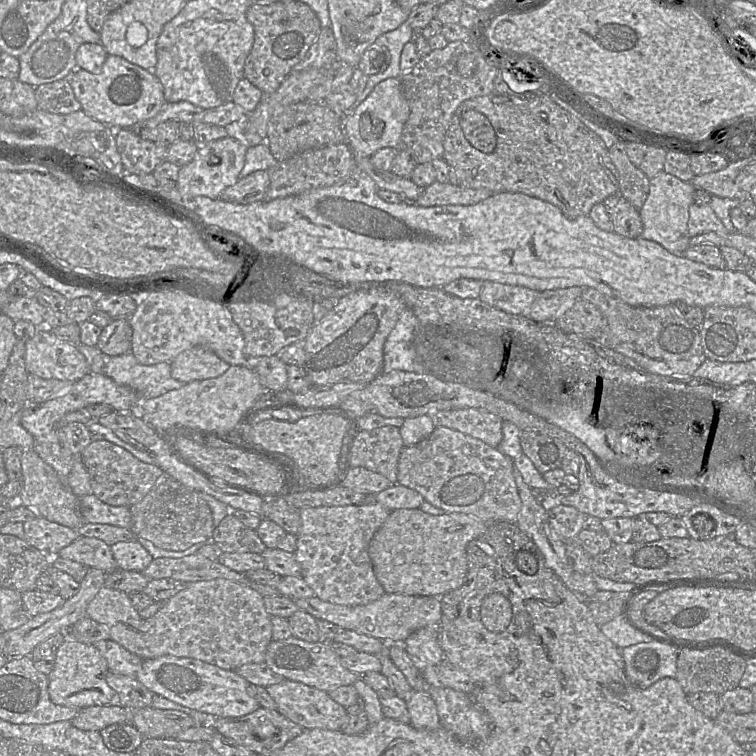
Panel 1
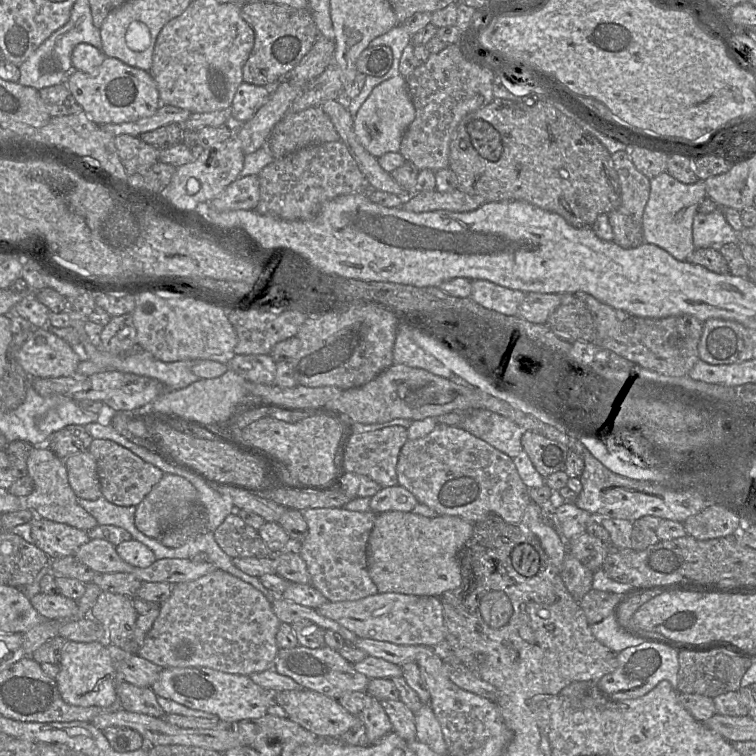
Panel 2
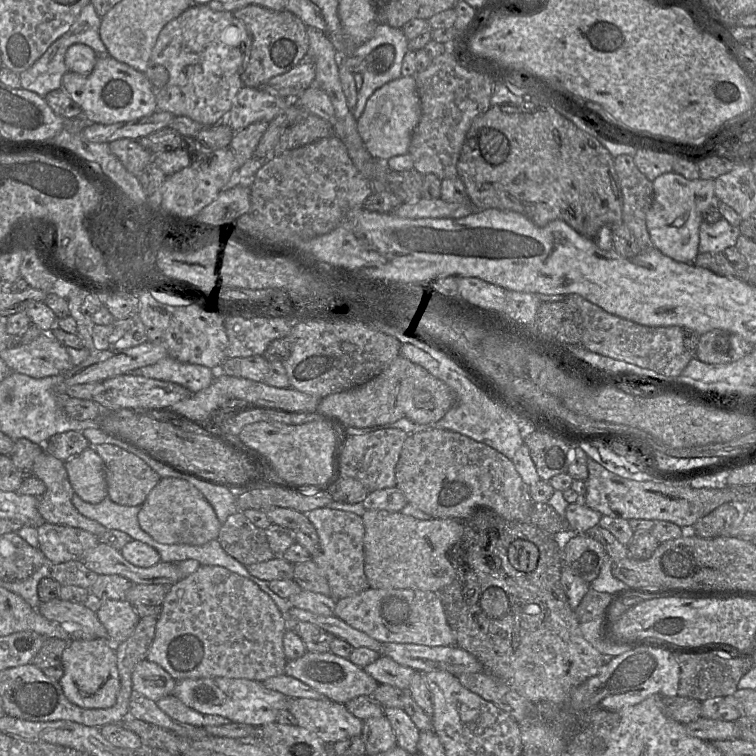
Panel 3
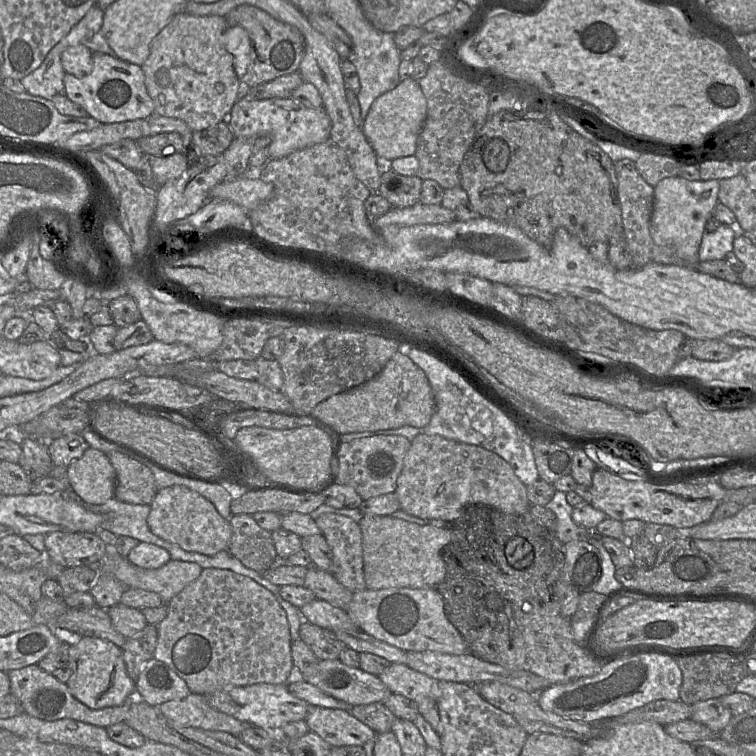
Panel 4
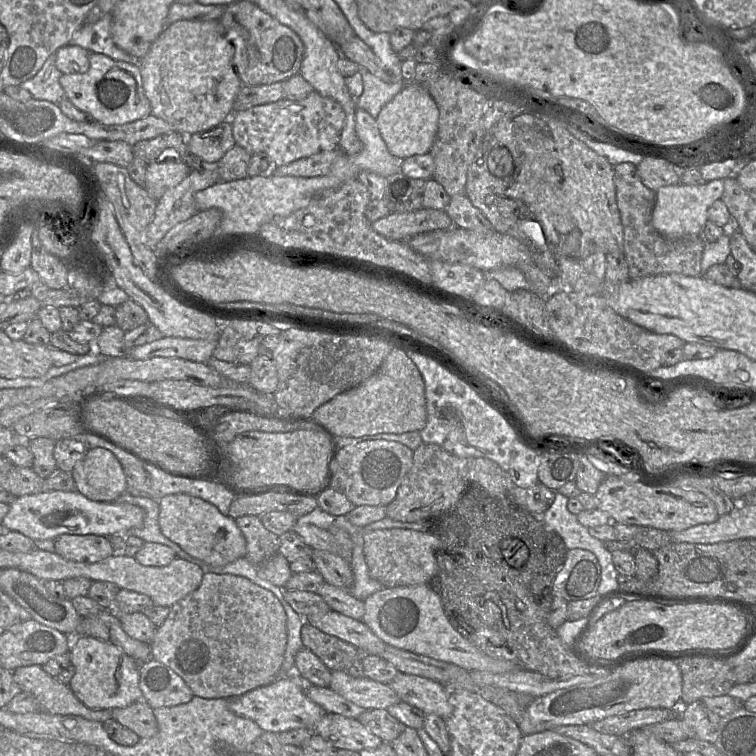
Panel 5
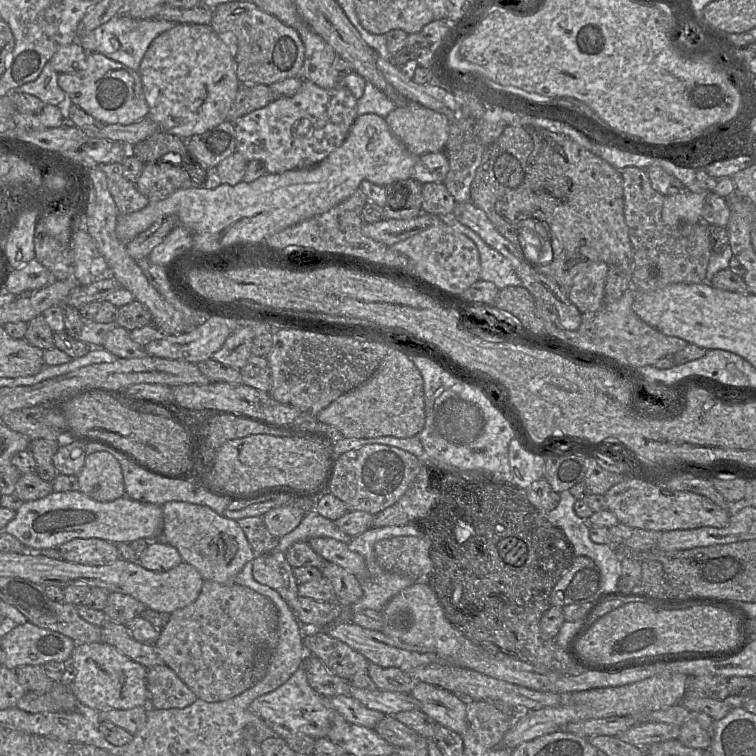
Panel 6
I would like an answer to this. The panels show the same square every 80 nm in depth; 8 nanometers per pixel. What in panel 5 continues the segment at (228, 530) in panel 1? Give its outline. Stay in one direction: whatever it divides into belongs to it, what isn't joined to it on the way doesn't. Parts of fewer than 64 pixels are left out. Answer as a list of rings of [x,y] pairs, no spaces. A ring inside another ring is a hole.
[[[245,515],[235,519],[246,540],[245,558],[259,566],[278,553],[279,536],[269,531],[256,515]]]

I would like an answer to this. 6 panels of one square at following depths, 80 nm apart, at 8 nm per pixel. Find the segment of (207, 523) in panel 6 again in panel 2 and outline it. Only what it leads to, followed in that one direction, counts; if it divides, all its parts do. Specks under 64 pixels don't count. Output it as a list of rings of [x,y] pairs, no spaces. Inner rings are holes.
[[[164,473],[161,480],[136,506],[135,525],[147,537],[158,539],[166,528],[185,520],[191,512],[191,506],[197,501],[198,492],[189,481],[181,476]]]

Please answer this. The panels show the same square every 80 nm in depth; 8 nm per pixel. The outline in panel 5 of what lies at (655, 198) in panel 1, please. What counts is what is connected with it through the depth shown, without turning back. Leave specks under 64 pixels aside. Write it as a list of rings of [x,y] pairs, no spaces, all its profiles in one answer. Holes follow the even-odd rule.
[[[713,179],[702,185],[678,183],[667,185],[656,191],[655,204],[652,210],[652,225],[655,230],[667,239],[677,240],[685,237],[698,237],[707,222],[707,210],[724,190],[722,179]]]

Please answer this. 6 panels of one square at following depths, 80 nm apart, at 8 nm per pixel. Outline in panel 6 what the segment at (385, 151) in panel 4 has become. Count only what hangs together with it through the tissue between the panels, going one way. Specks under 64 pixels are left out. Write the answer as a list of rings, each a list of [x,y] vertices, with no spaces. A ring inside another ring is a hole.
[[[414,101],[397,106],[385,121],[413,155],[442,151],[449,137],[448,118]]]

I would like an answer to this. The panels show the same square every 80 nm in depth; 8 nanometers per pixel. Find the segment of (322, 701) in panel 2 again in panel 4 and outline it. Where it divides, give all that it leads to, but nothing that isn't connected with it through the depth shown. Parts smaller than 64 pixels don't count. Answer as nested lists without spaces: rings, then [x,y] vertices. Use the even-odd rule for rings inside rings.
[[[310,705],[305,718],[309,729],[331,747],[362,746],[376,732],[355,718],[349,711]]]

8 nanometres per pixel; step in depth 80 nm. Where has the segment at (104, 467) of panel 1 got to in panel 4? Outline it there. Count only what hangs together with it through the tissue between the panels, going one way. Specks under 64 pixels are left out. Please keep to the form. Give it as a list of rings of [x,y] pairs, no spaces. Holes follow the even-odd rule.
[[[122,452],[105,454],[116,472],[114,497],[130,504],[150,505],[157,493],[152,471],[137,459]]]

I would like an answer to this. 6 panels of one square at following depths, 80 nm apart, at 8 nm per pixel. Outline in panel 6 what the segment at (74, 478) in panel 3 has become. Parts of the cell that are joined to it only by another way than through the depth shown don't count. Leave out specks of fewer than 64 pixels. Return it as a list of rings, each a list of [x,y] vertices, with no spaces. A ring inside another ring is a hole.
[[[107,451],[88,454],[77,478],[79,491],[96,501],[110,502],[126,496],[121,465]]]

